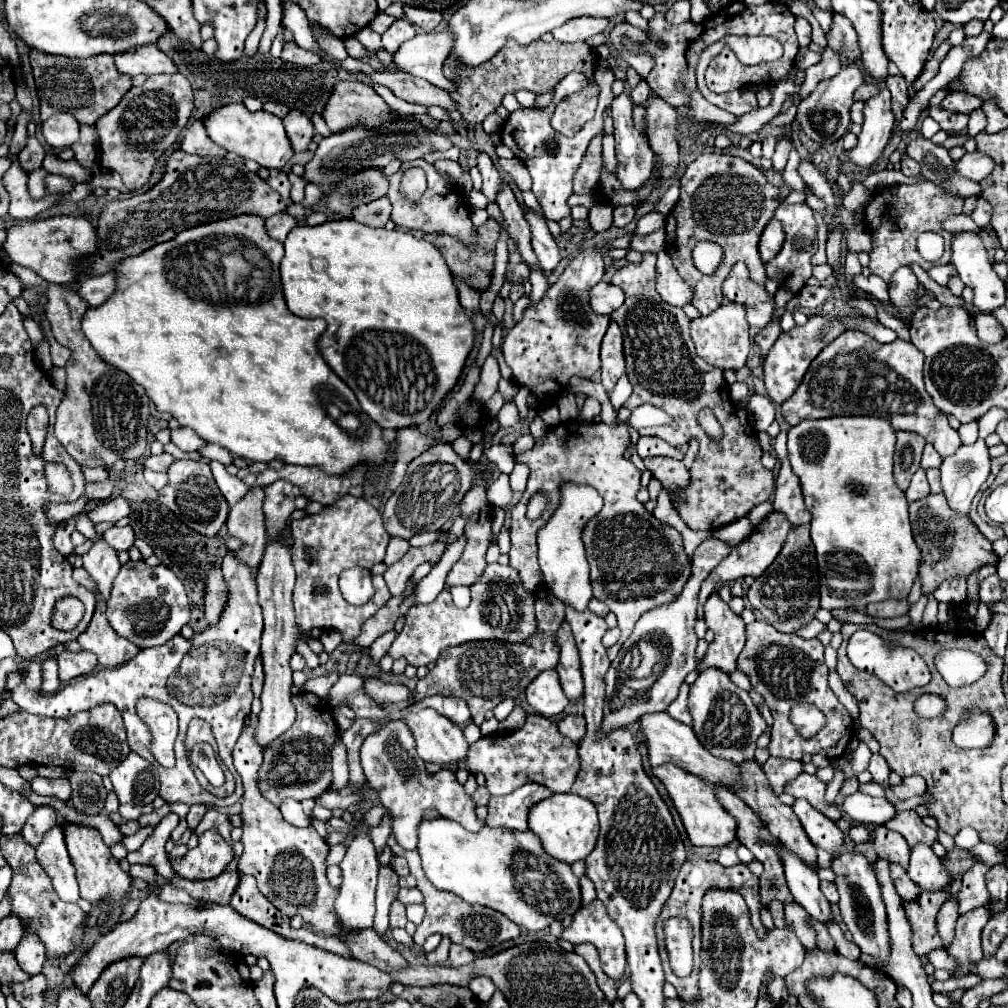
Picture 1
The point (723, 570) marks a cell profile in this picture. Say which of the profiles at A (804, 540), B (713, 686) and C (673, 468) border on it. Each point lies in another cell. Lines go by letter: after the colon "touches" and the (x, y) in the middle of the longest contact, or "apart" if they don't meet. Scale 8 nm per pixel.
A: touches (775, 556)
B: apart
C: apart

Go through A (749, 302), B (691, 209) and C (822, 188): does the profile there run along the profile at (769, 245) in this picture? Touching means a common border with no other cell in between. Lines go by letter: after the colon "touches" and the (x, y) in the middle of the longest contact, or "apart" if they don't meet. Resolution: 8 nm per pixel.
A: apart
B: touches (758, 240)
C: apart

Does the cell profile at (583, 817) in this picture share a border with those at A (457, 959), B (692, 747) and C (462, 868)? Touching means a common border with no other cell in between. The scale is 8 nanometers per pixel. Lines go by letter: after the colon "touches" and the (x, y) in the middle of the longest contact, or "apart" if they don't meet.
A: apart
B: apart
C: touches (546, 851)

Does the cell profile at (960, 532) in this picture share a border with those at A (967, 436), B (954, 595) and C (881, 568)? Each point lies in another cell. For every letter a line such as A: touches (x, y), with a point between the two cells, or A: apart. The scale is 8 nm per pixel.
A: apart
B: touches (948, 577)
C: touches (914, 539)

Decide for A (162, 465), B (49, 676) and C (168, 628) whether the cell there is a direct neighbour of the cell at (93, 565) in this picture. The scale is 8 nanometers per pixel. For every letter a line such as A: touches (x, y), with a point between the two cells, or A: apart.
A: apart
B: apart
C: touches (111, 583)

